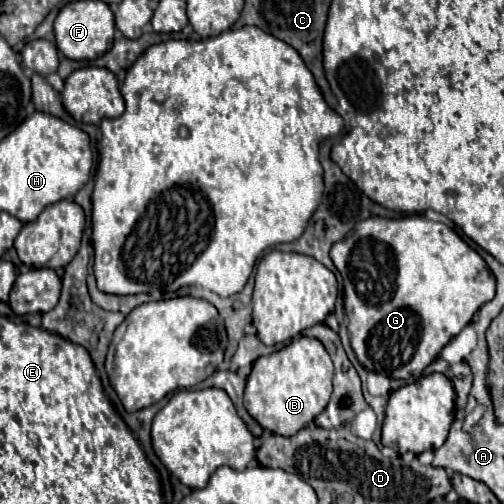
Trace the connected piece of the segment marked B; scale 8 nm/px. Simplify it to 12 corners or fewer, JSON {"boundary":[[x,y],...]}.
{"boundary":[[296,336],[260,356],[244,406],[292,436],[332,394],[320,340]]}

